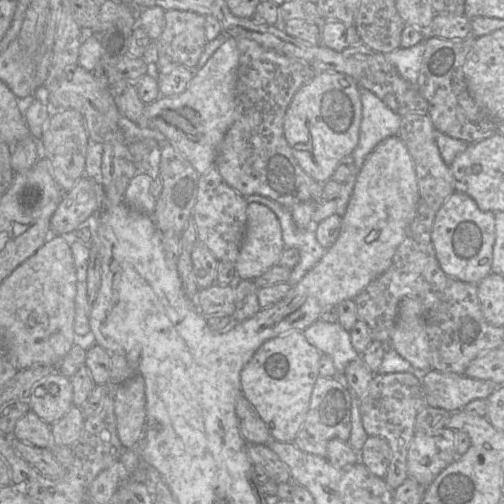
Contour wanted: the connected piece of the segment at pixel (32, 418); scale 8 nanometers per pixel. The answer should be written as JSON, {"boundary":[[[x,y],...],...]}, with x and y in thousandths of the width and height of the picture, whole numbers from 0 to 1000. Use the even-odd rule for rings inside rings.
{"boundary":[[[63,813],[40,827],[26,863],[38,873],[67,885],[101,891],[109,883],[101,843],[87,837]]]}

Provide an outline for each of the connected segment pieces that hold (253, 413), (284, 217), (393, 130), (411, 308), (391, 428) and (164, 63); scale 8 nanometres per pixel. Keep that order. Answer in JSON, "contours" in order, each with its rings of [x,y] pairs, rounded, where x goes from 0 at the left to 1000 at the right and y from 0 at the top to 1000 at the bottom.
{"contours":[[[[482,778],[468,794],[466,815],[474,833],[476,859],[488,877],[530,885],[536,871],[544,871],[530,843]]],[[[512,385],[484,393],[490,403],[510,401],[532,411],[554,437],[565,494],[585,492],[593,498],[593,520],[579,532],[569,558],[575,567],[583,567],[635,518],[647,494],[633,484],[623,458],[597,454],[585,446],[575,415]]],[[[714,173],[718,238],[712,278],[694,306],[704,317],[708,343],[732,304],[764,274],[790,270],[796,230],[780,222],[736,181]]],[[[804,587],[794,595],[774,688],[823,730],[857,732],[841,609],[829,591]]],[[[812,738],[744,740],[726,776],[712,790],[722,853],[732,865],[760,867],[776,889],[776,917],[760,950],[782,974],[810,948],[808,901],[823,863],[823,831],[831,815],[849,804],[839,762]]],[[[359,20],[327,22],[327,54],[308,85],[312,145],[335,129],[387,135],[411,87],[407,32]]]]}

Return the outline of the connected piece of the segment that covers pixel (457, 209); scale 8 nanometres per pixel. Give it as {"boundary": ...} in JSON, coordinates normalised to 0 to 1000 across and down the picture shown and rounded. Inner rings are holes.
{"boundary":[[[901,379],[863,427],[855,476],[879,540],[921,560],[948,563],[974,538],[982,480],[982,433],[974,419],[956,419],[927,385]]]}

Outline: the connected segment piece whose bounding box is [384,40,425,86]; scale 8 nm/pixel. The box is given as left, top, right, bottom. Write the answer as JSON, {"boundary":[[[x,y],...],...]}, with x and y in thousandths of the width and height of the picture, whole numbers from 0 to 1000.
{"boundary":[[[843,79],[813,95],[790,95],[764,105],[764,117],[776,125],[792,149],[810,165],[827,171],[837,113],[843,103]]]}

